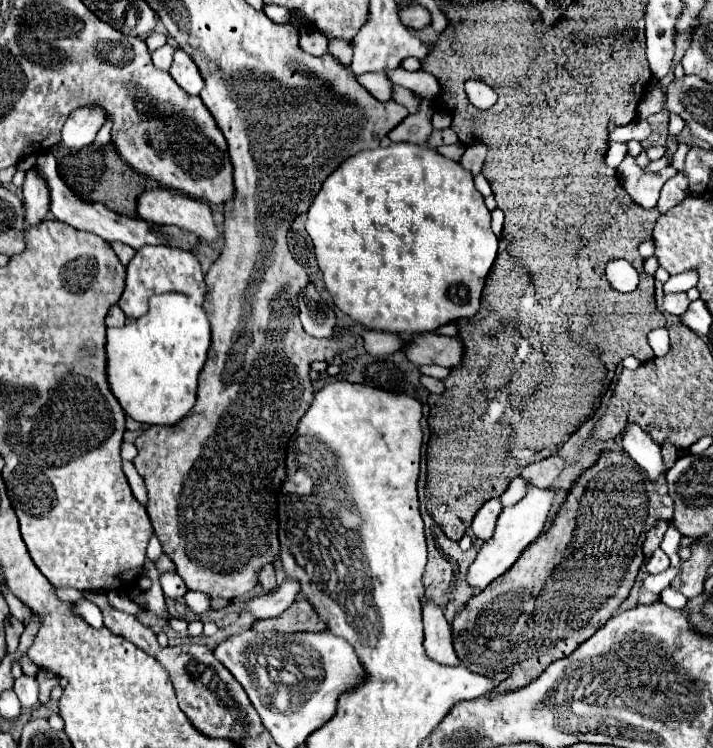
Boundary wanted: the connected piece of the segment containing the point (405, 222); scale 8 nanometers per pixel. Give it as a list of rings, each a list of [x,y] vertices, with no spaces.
[[[391,143],[385,149],[377,147],[371,151],[361,151],[359,155],[353,155],[351,159],[347,159],[347,163],[339,165],[337,171],[333,171],[325,179],[321,191],[311,203],[307,211],[305,227],[315,247],[315,257],[323,273],[325,289],[331,293],[335,305],[345,315],[355,317],[353,321],[365,325],[367,329],[389,331],[389,333],[429,333],[455,319],[475,315],[475,311],[479,309],[479,299],[481,299],[481,291],[485,285],[485,277],[497,257],[497,237],[491,231],[491,215],[483,203],[483,195],[473,185],[473,175],[465,171],[457,161],[439,155],[435,149],[413,145],[413,143]]]

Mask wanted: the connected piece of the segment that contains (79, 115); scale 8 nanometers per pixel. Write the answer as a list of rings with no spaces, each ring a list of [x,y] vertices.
[[[95,105],[95,107],[75,109],[63,125],[63,133],[61,133],[63,147],[71,151],[79,151],[91,145],[103,123],[105,123],[105,115],[101,107]]]

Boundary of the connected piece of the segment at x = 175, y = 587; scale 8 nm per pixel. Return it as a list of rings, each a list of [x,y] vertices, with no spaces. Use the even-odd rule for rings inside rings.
[[[175,571],[159,573],[159,583],[161,583],[165,597],[169,599],[183,599],[183,595],[187,593],[187,587],[183,587],[183,579],[179,579]]]

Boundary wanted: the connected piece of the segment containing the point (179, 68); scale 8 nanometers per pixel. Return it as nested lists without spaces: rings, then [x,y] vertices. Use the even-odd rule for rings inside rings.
[[[181,49],[175,51],[173,65],[171,65],[169,73],[177,81],[177,85],[181,89],[185,89],[189,95],[199,95],[201,93],[201,89],[203,89],[201,73],[197,71],[197,65],[193,63],[193,59],[185,51],[181,51]]]

